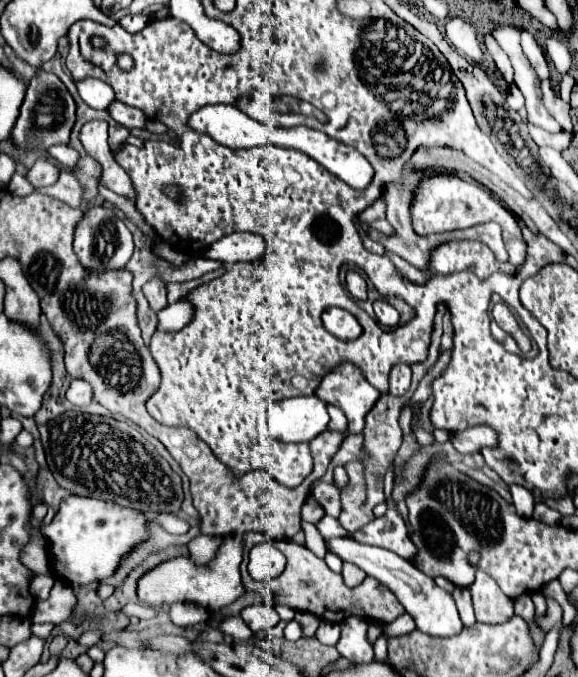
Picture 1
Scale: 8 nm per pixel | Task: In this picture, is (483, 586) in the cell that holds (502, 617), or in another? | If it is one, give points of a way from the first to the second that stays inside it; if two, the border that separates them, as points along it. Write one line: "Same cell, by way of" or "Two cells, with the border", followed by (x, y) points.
Same cell, by way of (493, 603)

